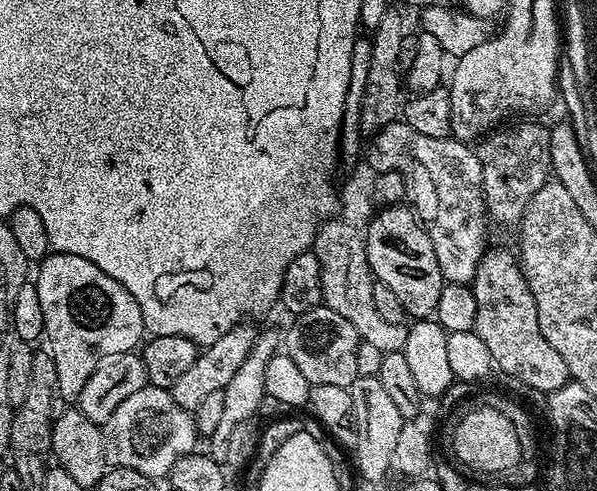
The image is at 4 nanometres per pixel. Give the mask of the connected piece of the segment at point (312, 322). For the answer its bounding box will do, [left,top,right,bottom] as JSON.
[283,307,361,389]

